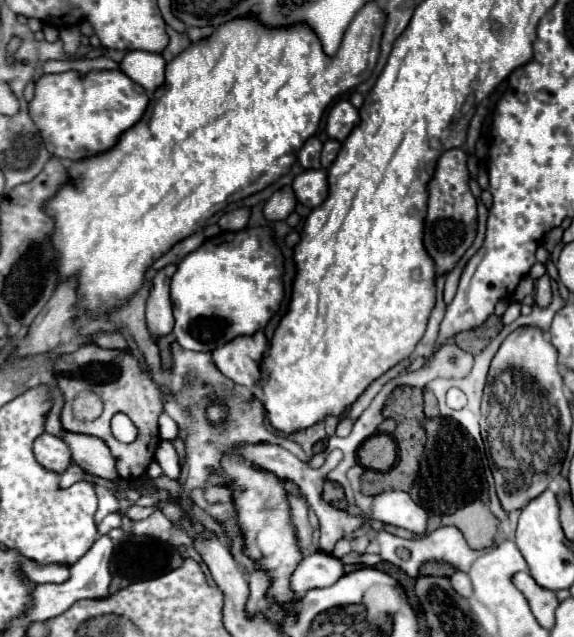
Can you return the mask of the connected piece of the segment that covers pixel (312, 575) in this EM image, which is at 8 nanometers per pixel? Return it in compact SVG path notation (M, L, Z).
M315 552L311 556L305 556L299 566L289 576L289 588L295 594L303 594L311 588L325 588L335 584L343 576L343 564L325 552Z

